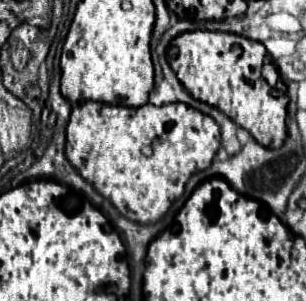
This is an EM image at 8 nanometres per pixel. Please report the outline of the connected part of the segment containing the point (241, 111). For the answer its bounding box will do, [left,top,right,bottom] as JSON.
[168,32,288,148]

